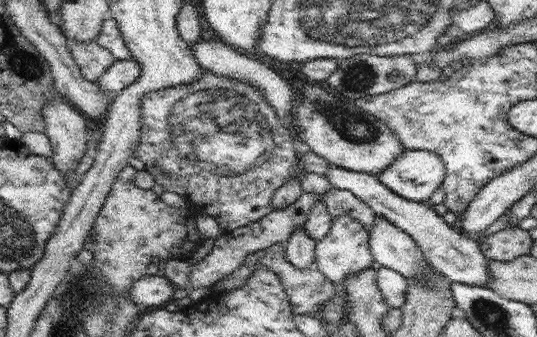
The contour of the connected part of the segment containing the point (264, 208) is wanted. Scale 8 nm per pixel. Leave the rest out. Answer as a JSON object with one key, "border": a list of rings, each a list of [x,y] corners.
{"border":[[[201,69],[200,77],[187,84],[172,86],[158,91],[149,91],[143,94],[141,99],[141,132],[140,141],[135,149],[134,156],[142,160],[145,164],[144,170],[154,176],[155,181],[163,187],[165,192],[174,192],[180,195],[186,204],[191,206],[195,213],[206,213],[217,220],[220,228],[224,231],[233,231],[236,228],[247,225],[263,218],[272,211],[271,201],[277,189],[281,189],[296,172],[296,150],[293,145],[294,138],[292,132],[283,126],[275,109],[269,104],[265,95],[251,83],[229,78],[227,76],[217,76],[211,69]]]}

